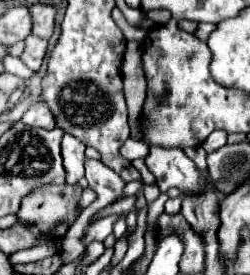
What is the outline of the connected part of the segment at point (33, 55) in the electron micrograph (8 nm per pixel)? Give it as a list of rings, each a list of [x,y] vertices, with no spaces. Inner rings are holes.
[[[29,35],[25,39],[25,51],[21,53],[21,61],[31,69],[31,71],[37,71],[41,67],[41,61],[45,57],[45,51],[47,51],[47,41],[45,39],[39,39],[35,35]]]

